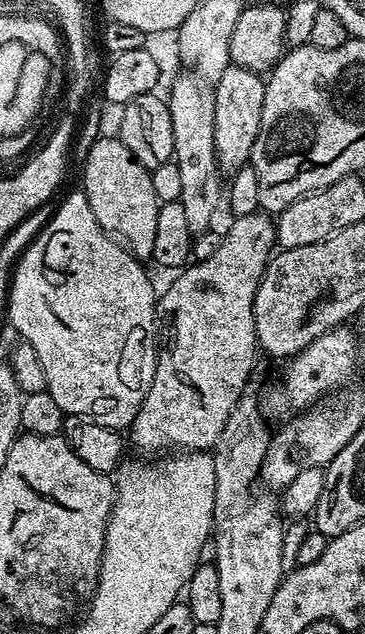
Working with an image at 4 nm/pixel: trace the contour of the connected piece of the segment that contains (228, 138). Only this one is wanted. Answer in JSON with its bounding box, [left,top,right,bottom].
[212,65,266,175]

